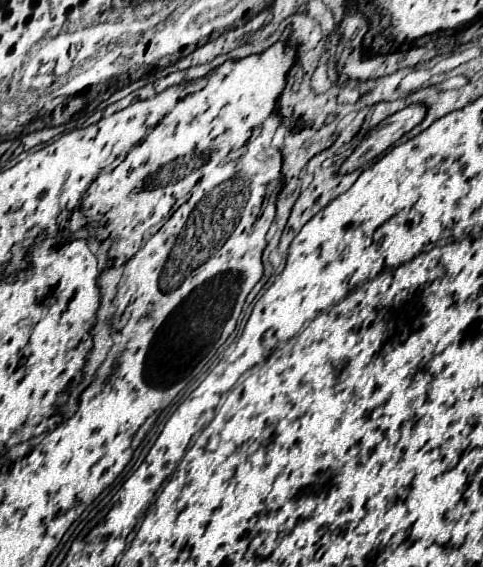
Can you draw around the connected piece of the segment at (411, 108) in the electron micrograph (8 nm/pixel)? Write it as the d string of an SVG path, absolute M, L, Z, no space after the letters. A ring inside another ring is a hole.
M407 105L405 109L393 113L385 121L381 121L377 127L373 127L363 143L341 163L339 173L355 171L357 167L363 167L371 159L379 157L383 151L387 151L397 139L401 139L405 133L409 133L415 125L419 125L427 115L425 105Z

